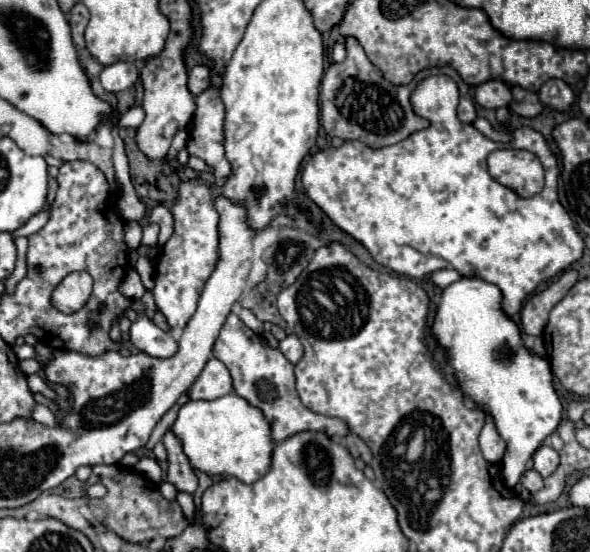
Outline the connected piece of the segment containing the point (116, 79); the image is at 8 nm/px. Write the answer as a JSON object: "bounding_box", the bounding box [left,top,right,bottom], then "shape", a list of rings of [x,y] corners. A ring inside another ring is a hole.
{"bounding_box":[100,62,138,92],"shape":[[[116,62],[110,66],[104,66],[100,72],[100,82],[106,92],[122,92],[130,88],[138,80],[138,68],[130,62]]]}

